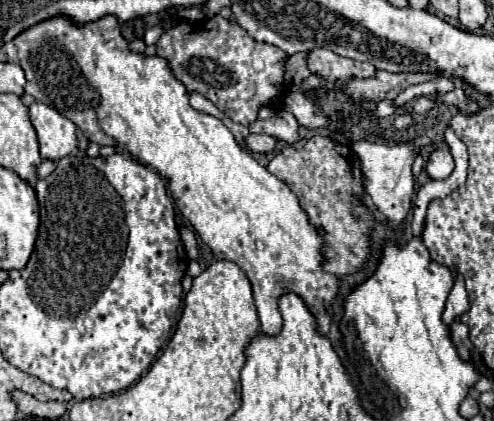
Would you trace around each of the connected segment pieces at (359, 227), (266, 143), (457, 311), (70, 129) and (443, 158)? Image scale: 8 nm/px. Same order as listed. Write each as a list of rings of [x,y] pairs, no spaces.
[[[312,136],[302,148],[288,144],[278,150],[266,168],[298,196],[310,224],[322,234],[322,268],[336,276],[358,270],[370,252],[368,232],[372,228],[372,214],[356,200],[356,194],[364,190],[364,178],[356,154],[352,154],[348,146],[334,142],[330,136]]]
[[[250,134],[248,138],[244,138],[248,150],[252,152],[272,152],[276,148],[276,138],[266,136],[266,134]]]
[[[458,272],[454,288],[452,288],[452,292],[448,296],[448,302],[446,302],[444,322],[452,324],[454,318],[458,318],[460,314],[464,314],[468,310],[468,306],[470,306],[470,302],[468,302],[468,294],[466,294],[466,288],[464,288],[464,280],[462,280],[462,274]]]
[[[34,102],[30,106],[30,120],[38,132],[42,158],[56,162],[78,148],[76,124],[58,114],[54,108],[42,102]]]
[[[438,148],[430,154],[424,170],[432,180],[442,180],[442,178],[448,178],[448,174],[452,174],[452,166],[454,166],[452,154],[448,150]]]

